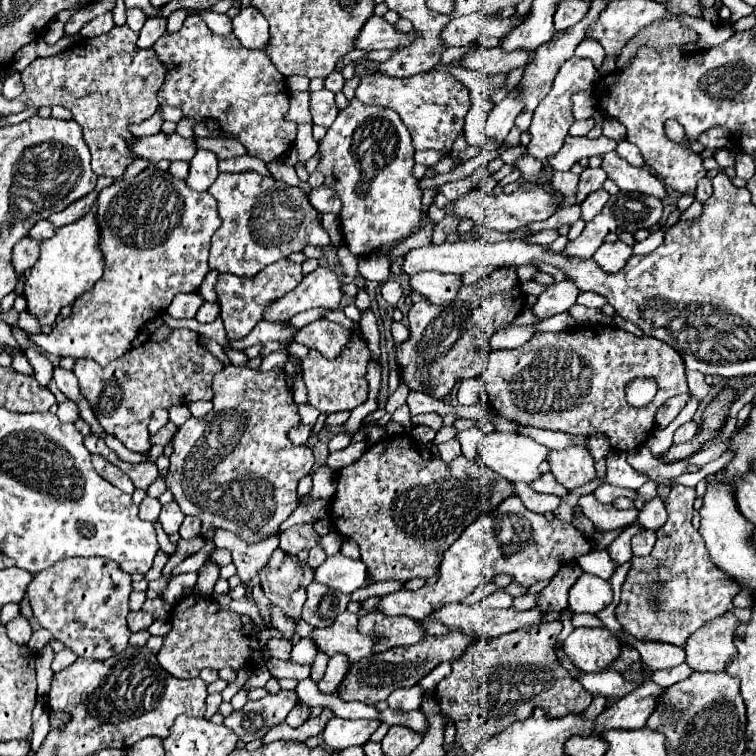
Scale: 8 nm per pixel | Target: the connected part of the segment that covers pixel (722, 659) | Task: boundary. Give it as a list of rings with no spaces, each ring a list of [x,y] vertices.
[[[725,613],[705,623],[705,627],[697,629],[687,639],[685,663],[693,671],[725,671],[727,663],[737,655],[733,635],[739,623],[741,621],[733,613]]]

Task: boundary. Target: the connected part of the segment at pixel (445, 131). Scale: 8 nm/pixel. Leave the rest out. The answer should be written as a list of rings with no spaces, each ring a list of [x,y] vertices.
[[[427,71],[421,75],[413,75],[407,79],[399,77],[387,77],[381,73],[365,75],[357,87],[357,99],[365,105],[377,105],[377,107],[389,107],[399,113],[401,121],[411,133],[413,147],[419,149],[435,149],[449,153],[453,147],[453,141],[463,135],[465,127],[465,115],[471,109],[471,95],[469,89],[453,79],[447,73],[439,71]]]

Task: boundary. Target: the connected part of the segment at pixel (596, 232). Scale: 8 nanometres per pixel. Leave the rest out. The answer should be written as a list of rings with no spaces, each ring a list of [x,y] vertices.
[[[619,191],[617,195],[611,195],[609,201],[605,203],[603,211],[593,219],[593,221],[587,221],[583,233],[569,241],[567,247],[565,247],[565,255],[569,257],[591,257],[599,245],[603,243],[603,239],[607,237],[607,233],[621,233],[621,231],[627,231],[627,233],[635,233],[639,229],[649,229],[653,227],[655,223],[659,223],[661,219],[661,213],[663,213],[663,205],[659,199],[653,199],[649,195],[639,195],[639,193],[625,193],[625,191]]]

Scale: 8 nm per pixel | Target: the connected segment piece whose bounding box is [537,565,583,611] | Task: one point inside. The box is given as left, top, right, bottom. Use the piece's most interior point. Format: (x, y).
(554, 597)

